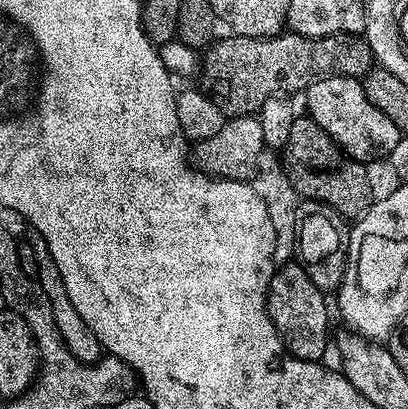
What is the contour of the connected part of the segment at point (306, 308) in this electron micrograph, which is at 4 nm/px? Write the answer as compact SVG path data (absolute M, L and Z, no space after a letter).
M299 261L277 265L268 285L268 315L289 354L298 360L320 362L328 350L328 302L325 291L310 280Z

